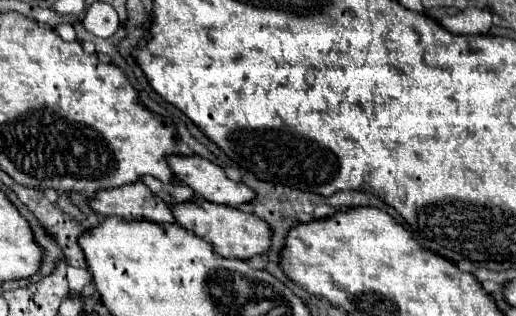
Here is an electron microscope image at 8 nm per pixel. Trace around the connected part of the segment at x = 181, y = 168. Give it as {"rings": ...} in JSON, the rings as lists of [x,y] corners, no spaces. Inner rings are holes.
{"rings":[[[169,156],[167,160],[175,176],[209,202],[225,206],[241,206],[253,202],[253,196],[257,196],[255,190],[249,188],[247,184],[229,180],[225,170],[207,158]]]}

